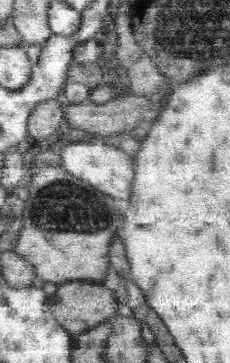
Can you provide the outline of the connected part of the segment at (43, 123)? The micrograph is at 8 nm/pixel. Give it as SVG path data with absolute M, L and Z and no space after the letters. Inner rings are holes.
M62 93L37 105L28 121L29 142L38 138L55 138L56 130L65 118L66 105Z

